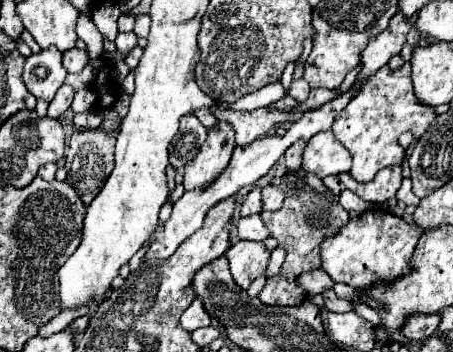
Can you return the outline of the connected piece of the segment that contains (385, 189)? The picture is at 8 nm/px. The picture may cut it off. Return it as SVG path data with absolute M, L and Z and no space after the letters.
M398 165L396 167L386 167L386 169L378 171L378 175L372 181L368 181L368 183L358 183L348 173L342 173L340 175L340 181L346 185L346 189L354 191L364 201L370 201L370 203L386 203L400 189L402 169Z

